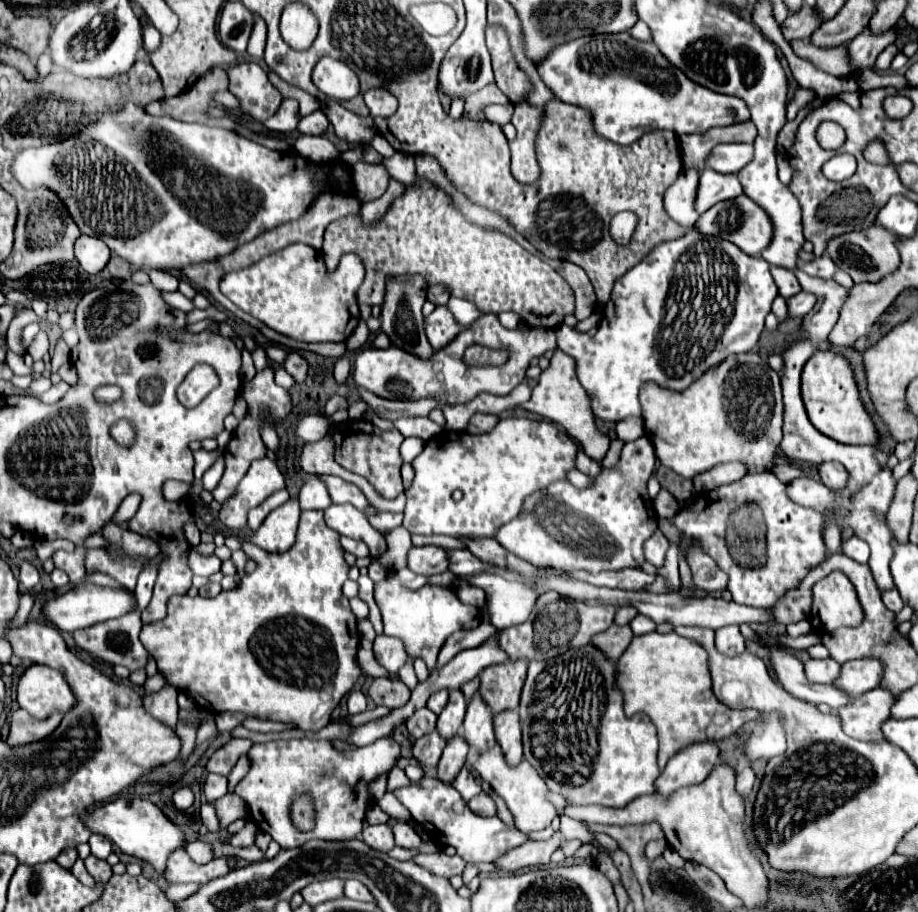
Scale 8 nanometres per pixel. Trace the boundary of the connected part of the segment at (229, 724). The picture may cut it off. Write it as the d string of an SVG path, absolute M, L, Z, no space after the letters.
M219 713L215 715L215 723L219 731L231 731L233 727L241 725L241 721L245 719L245 715L237 715L237 713Z

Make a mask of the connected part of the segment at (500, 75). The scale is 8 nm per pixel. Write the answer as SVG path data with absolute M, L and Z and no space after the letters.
M487 25L487 47L491 53L496 84L513 103L521 101L523 95L527 95L527 91L531 89L531 83L527 75L517 69L509 51L507 35L501 27Z

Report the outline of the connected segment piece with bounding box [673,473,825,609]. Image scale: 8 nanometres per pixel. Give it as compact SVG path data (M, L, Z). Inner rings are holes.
M761 473L761 475L745 475L741 481L723 485L715 491L711 491L709 495L699 495L697 501L689 507L679 511L679 515L673 517L673 523L683 531L683 535L687 539L697 539L701 543L701 547L719 563L719 567L729 575L729 591L733 595L735 603L741 605L749 605L749 607L771 607L775 605L775 601L789 589L795 589L801 579L807 575L807 571L815 565L821 565L821 561L825 561L825 543L823 543L823 529L819 527L823 523L821 515L813 509L801 507L797 503L793 503L787 493L785 493L785 485L773 475L773 473ZM745 505L757 505L763 513L765 519L765 549L761 549L761 539L753 537L753 535L743 535L741 539L733 539L733 551L727 549L725 543L725 527L727 527L727 519L733 511L737 511L739 507Z

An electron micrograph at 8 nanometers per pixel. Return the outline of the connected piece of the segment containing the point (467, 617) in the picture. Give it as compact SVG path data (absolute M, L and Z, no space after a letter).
M389 573L385 581L375 585L375 601L383 615L385 635L399 637L405 643L407 653L423 659L429 671L435 669L439 649L451 633L461 629L473 629L481 623L481 611L473 605L461 603L451 587L425 585L417 591L411 591L399 583L395 573Z

